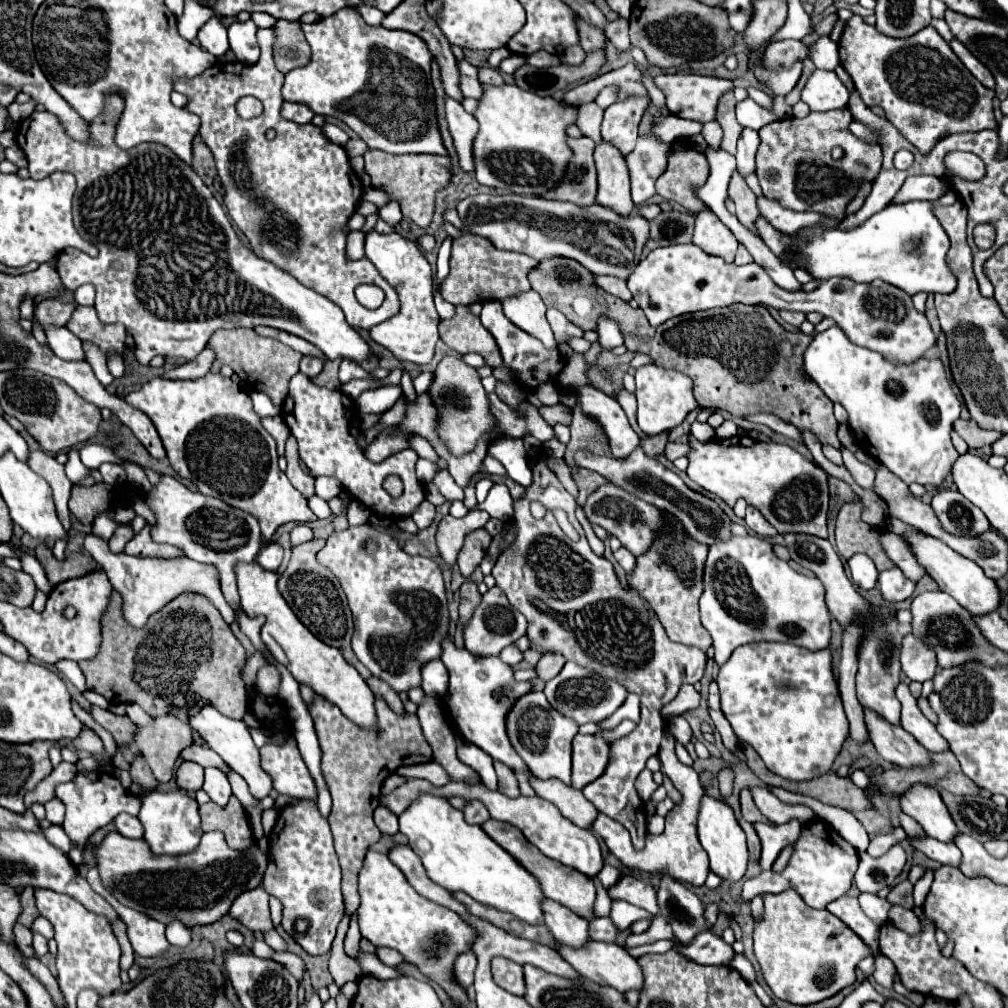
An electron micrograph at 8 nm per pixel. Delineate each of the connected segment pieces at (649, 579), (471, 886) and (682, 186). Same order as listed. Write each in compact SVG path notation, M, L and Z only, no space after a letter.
M670 528L664 536L656 538L648 554L638 556L636 570L628 576L628 584L650 602L652 610L658 614L668 638L678 644L694 646L706 652L712 646L710 634L700 624L698 598L702 594L702 570L706 560L706 546L700 546L684 528Z
M422 794L400 814L400 832L408 838L410 848L422 858L422 864L436 884L454 892L462 890L476 902L510 912L528 924L542 924L542 902L546 900L540 882L514 856L498 846L480 826L470 826L464 814L448 800Z
M674 140L668 148L668 168L666 172L656 180L656 192L670 200L676 202L680 206L684 206L686 210L690 210L692 214L698 214L702 210L710 210L698 196L696 196L696 188L700 188L708 178L708 162L704 158L704 152L696 150L694 146L690 146L690 140Z

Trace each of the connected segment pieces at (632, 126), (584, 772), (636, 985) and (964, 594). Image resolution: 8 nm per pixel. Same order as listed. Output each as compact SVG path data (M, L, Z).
M628 98L604 110L602 138L616 144L624 156L634 150L638 138L638 124L642 120L646 106L646 98Z
M576 734L572 740L572 786L584 788L596 780L610 758L609 743L598 736Z
M590 942L588 946L584 946L584 950L572 950L566 946L558 946L558 952L568 958L568 962L588 980L600 984L600 986L612 986L618 992L628 992L628 990L642 990L644 984L644 974L642 968L638 964L638 958L630 956L626 952L626 948L618 946L618 944L606 944L606 942Z
M908 532L904 536L910 542L910 546L914 548L912 552L916 554L918 562L926 568L926 574L930 574L938 582L940 590L948 592L960 606L970 610L974 616L982 616L982 614L986 616L986 614L998 610L1000 600L1002 600L1002 592L998 590L996 582L992 578L988 578L978 564L956 554L950 546L946 546L942 540L938 540L934 536L916 534L916 532Z

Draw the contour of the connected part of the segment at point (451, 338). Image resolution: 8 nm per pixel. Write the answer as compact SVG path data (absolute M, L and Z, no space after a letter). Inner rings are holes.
M458 306L456 316L452 320L442 320L438 328L440 328L440 338L452 350L460 354L478 352L480 356L486 358L486 364L490 368L502 366L502 354L492 334L482 326L478 316L468 312L467 306Z

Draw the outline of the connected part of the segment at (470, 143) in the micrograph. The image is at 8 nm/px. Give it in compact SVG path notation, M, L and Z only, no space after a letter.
M446 98L446 120L454 138L454 146L460 158L462 170L470 172L474 168L474 138L478 134L478 124L472 114L468 114L458 100Z

